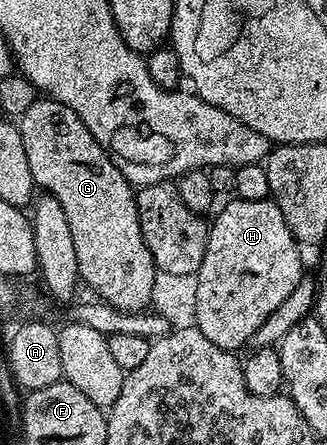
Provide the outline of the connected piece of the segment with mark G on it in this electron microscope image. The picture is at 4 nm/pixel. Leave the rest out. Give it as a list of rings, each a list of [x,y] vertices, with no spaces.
[[[47,96],[37,97],[36,102],[26,108],[18,125],[22,145],[26,148],[26,161],[30,163],[30,176],[41,191],[53,194],[58,204],[62,204],[62,212],[66,212],[66,224],[70,224],[70,237],[74,239],[80,282],[88,285],[99,301],[107,302],[114,309],[126,313],[147,311],[157,269],[142,236],[132,183],[124,179],[110,155],[101,148],[98,140],[94,140],[94,136],[90,136],[86,124],[82,124],[80,117],[66,108],[66,104]]]

